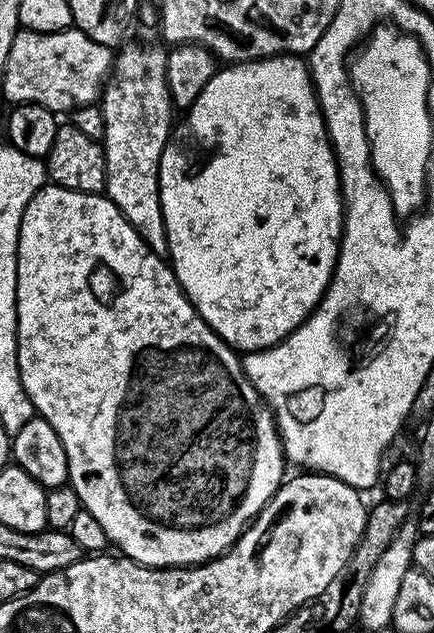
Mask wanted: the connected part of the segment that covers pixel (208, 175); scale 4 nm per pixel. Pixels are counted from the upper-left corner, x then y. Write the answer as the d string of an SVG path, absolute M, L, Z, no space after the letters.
M280 55L228 64L216 71L209 83L205 83L201 95L197 95L184 117L187 118L180 125L178 122L172 128L159 160L159 198L167 232L166 256L171 270L175 272L184 295L193 303L201 319L209 323L212 331L225 344L240 354L268 349L278 341L284 341L319 306L327 290L327 282L335 270L339 240L343 238L345 206L339 191L339 168L335 162L335 152L331 149L331 141L327 138L319 100L315 98L315 84L311 81L308 62L299 55Z

